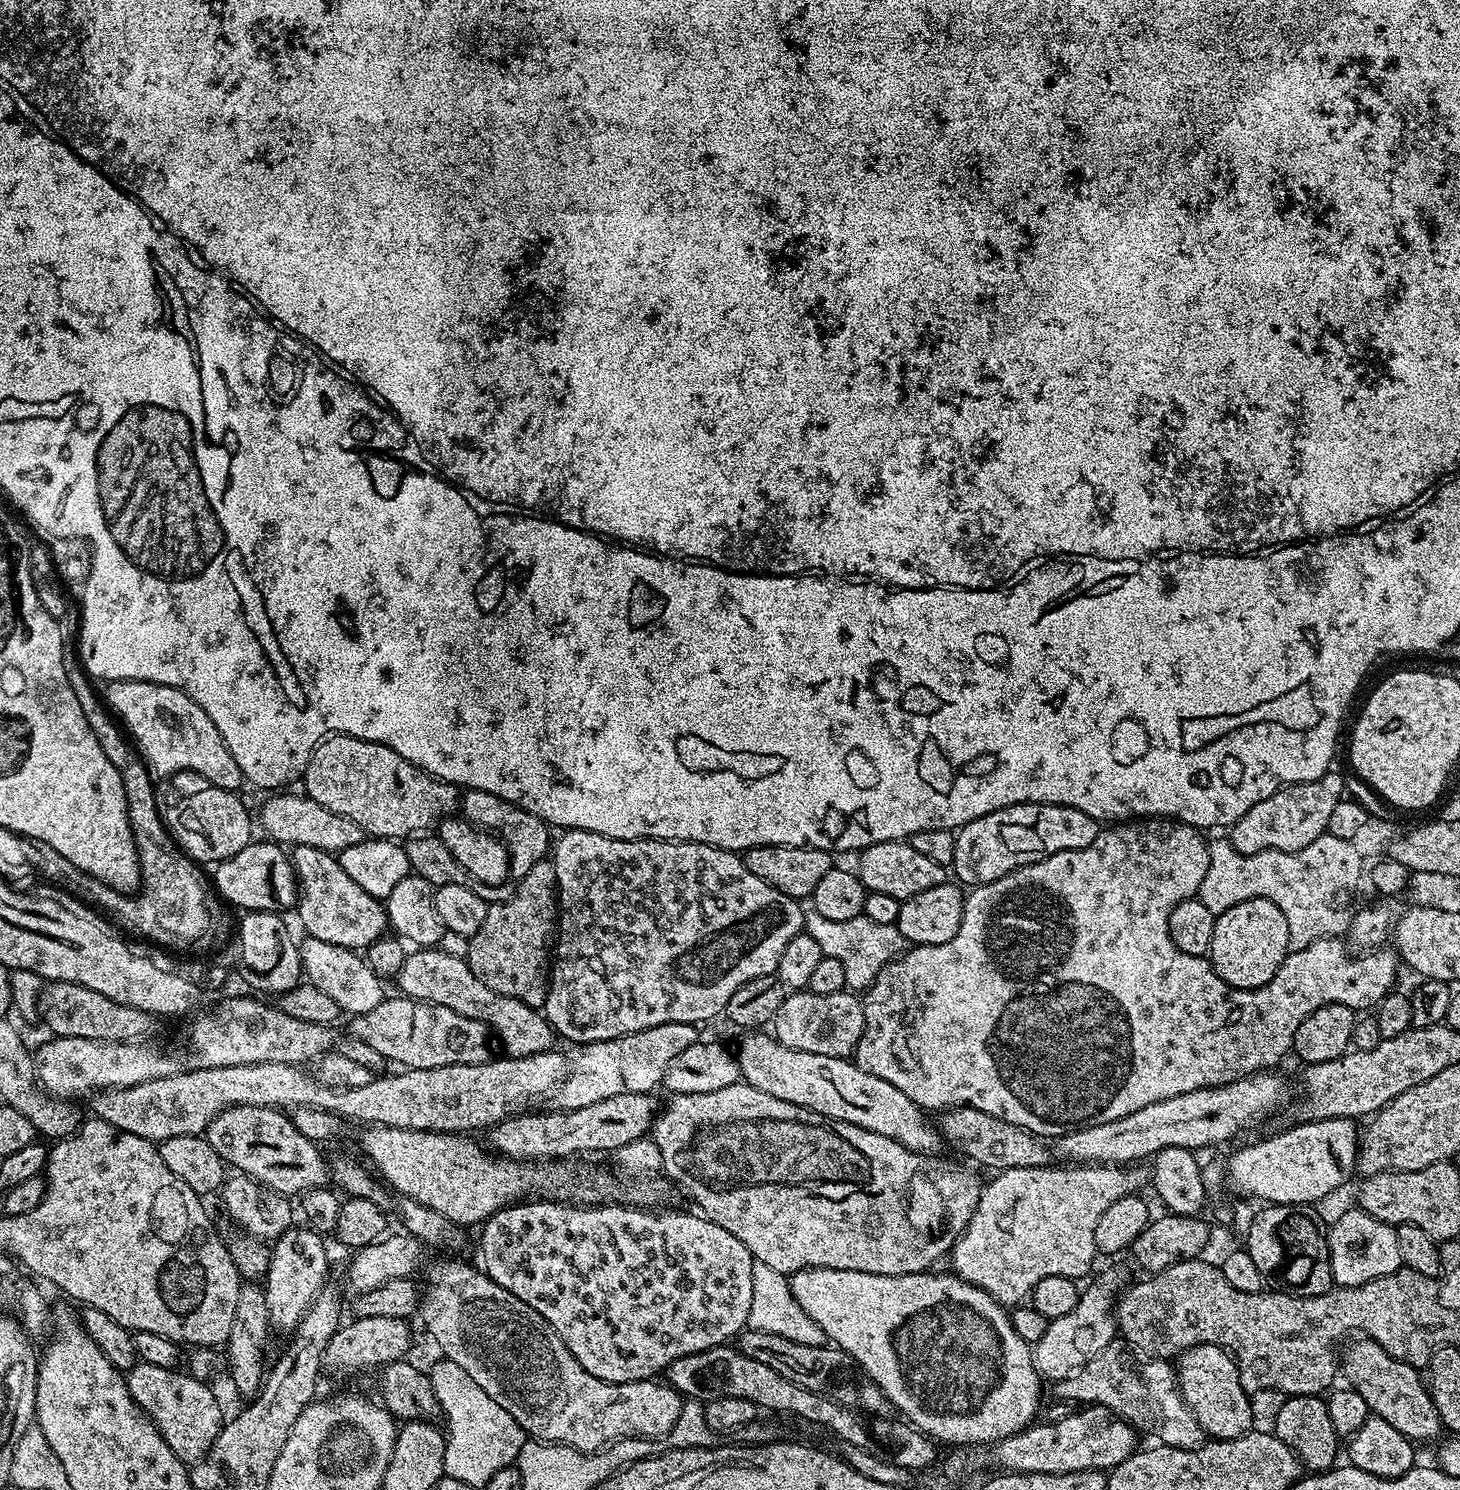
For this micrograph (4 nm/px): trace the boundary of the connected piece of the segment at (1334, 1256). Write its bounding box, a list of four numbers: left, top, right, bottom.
[1327,1210,1402,1287]

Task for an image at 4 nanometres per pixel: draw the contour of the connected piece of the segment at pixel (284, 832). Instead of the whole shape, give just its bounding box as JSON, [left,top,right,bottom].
[258,790,366,854]

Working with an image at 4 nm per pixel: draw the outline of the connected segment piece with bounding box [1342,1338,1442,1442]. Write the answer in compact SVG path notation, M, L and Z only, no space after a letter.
M1356 1338L1352 1342L1342 1352L1342 1376L1348 1379L1345 1381L1355 1392L1362 1394L1369 1413L1378 1418L1386 1418L1386 1422L1390 1422L1390 1426L1394 1426L1394 1430L1398 1430L1398 1434L1402 1434L1407 1440L1435 1441L1441 1435L1442 1425L1438 1410L1434 1410L1425 1377L1411 1364L1386 1354L1386 1350L1378 1346L1378 1342L1367 1338Z

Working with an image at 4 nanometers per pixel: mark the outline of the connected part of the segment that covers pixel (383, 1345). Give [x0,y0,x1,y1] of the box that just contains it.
[323,1316,412,1376]

